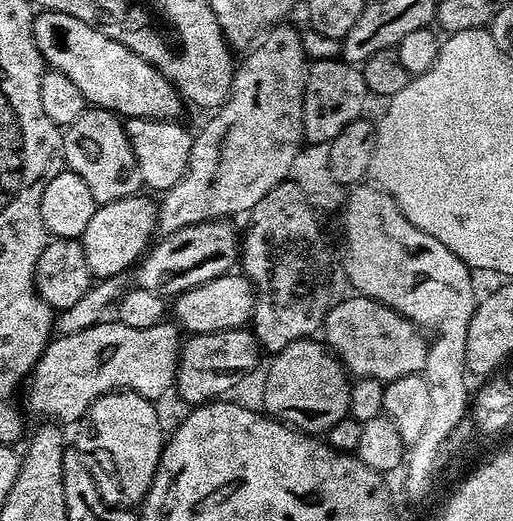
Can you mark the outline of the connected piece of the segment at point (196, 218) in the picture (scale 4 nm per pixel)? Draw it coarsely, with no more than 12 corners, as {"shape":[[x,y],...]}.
{"shape":[[270,26],[160,195],[162,235],[250,210],[303,146],[301,34]]}

